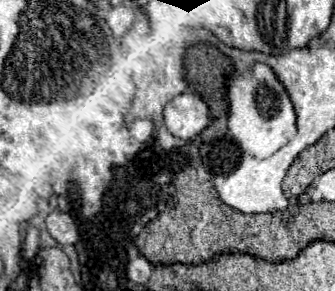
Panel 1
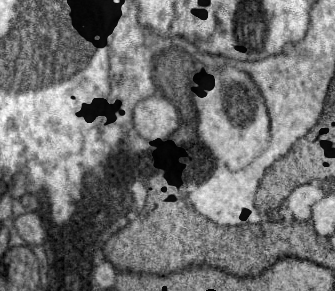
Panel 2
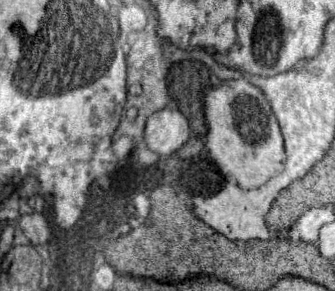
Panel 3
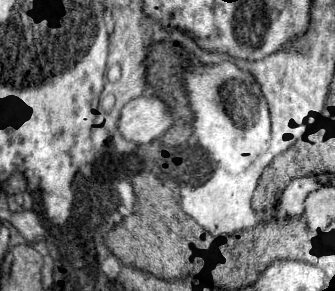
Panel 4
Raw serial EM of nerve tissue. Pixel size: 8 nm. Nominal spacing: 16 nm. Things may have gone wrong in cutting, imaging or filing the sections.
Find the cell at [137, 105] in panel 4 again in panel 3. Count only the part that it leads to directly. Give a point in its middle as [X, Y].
[167, 132]

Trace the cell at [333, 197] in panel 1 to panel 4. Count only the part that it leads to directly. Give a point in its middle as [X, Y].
[293, 197]

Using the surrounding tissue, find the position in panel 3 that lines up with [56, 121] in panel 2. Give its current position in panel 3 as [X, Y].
[70, 129]

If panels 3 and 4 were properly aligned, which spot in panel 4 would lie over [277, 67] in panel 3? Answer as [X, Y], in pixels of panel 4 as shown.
[265, 50]

